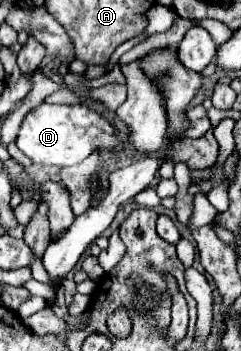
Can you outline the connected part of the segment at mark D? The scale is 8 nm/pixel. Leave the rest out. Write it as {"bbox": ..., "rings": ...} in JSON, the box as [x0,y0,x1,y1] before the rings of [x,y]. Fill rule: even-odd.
{"bbox":[18,104,124,166],"rings":[[[40,104],[34,108],[22,122],[18,138],[18,148],[36,164],[44,166],[74,166],[86,160],[96,150],[122,150],[124,144],[116,138],[114,126],[106,116],[88,108],[84,104],[58,106],[58,104]]]}

